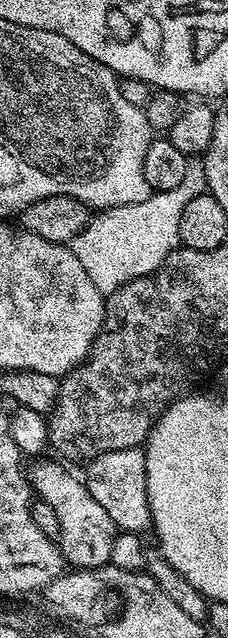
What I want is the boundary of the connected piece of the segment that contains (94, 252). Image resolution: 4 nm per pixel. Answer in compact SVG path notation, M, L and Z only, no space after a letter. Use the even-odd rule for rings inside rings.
M193 158L186 163L183 182L179 182L175 190L151 194L143 202L98 211L71 245L75 258L79 258L83 270L87 270L87 278L95 282L95 290L103 294L114 292L127 282L149 276L160 268L181 244L179 218L187 202L206 192L205 165Z

